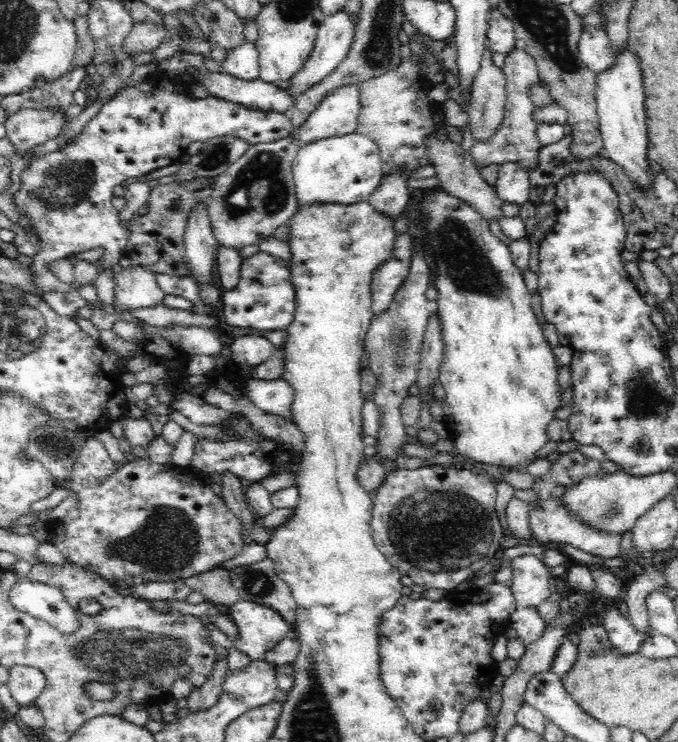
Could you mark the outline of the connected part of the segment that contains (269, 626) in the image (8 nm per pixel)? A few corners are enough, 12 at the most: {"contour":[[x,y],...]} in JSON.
{"contour":[[269,606],[229,607],[238,628],[234,649],[251,662],[292,635]]}

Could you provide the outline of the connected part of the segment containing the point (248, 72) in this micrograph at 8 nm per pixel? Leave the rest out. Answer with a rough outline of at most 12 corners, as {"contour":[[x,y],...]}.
{"contour":[[244,42],[228,52],[221,72],[241,80],[259,78],[259,53]]}

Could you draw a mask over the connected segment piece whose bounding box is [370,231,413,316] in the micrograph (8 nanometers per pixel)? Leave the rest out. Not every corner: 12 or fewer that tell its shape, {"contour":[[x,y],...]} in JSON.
{"contour":[[397,234],[392,256],[372,274],[371,311],[390,306],[408,276],[412,236]]}

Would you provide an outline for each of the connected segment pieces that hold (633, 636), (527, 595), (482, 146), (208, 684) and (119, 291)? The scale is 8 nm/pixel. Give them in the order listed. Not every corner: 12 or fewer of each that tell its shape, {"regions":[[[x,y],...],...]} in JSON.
{"regions":[[[616,605],[606,609],[602,624],[621,654],[639,653],[640,634]],[[518,556],[510,567],[517,608],[551,596],[548,567],[539,556]],[[516,47],[502,71],[507,83],[502,125],[469,155],[480,164],[538,166],[536,60]],[[217,658],[212,673],[187,696],[190,713],[210,708],[222,694],[227,658]],[[128,262],[115,274],[112,307],[162,304],[154,271]]]}

